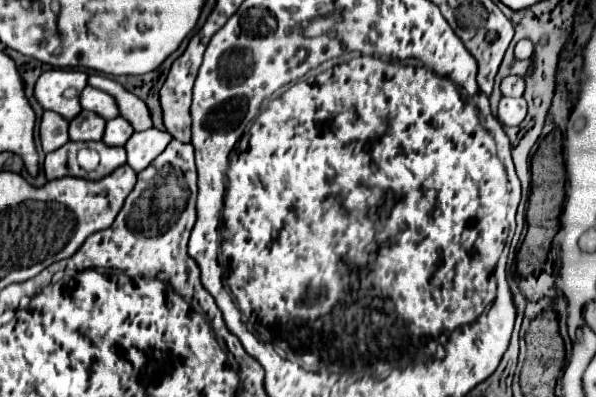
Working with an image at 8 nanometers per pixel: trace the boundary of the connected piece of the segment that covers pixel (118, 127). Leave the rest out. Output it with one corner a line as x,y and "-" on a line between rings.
115,117
111,121
107,121
107,127
105,127
105,135
103,135
103,141
107,145
125,145
129,141
129,137
135,133
135,129
131,127
131,123
123,117

